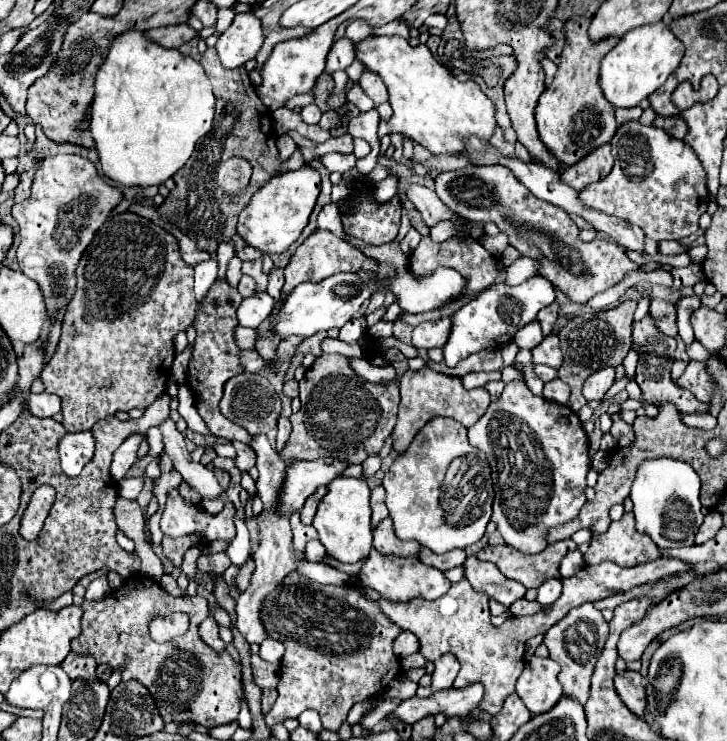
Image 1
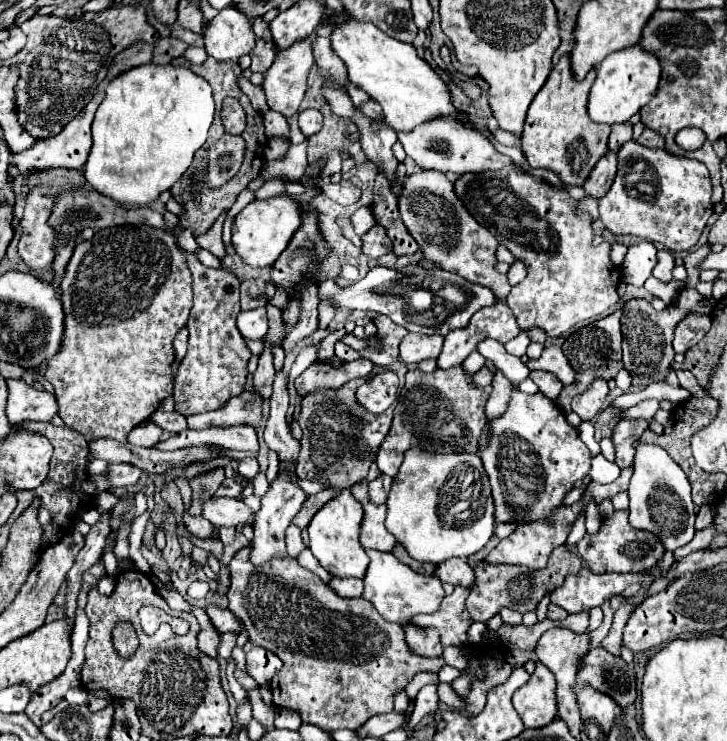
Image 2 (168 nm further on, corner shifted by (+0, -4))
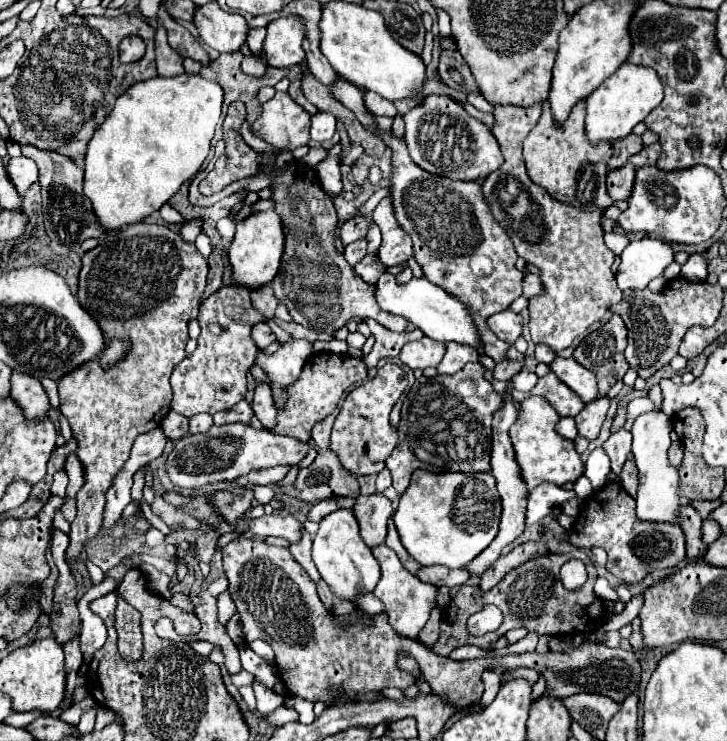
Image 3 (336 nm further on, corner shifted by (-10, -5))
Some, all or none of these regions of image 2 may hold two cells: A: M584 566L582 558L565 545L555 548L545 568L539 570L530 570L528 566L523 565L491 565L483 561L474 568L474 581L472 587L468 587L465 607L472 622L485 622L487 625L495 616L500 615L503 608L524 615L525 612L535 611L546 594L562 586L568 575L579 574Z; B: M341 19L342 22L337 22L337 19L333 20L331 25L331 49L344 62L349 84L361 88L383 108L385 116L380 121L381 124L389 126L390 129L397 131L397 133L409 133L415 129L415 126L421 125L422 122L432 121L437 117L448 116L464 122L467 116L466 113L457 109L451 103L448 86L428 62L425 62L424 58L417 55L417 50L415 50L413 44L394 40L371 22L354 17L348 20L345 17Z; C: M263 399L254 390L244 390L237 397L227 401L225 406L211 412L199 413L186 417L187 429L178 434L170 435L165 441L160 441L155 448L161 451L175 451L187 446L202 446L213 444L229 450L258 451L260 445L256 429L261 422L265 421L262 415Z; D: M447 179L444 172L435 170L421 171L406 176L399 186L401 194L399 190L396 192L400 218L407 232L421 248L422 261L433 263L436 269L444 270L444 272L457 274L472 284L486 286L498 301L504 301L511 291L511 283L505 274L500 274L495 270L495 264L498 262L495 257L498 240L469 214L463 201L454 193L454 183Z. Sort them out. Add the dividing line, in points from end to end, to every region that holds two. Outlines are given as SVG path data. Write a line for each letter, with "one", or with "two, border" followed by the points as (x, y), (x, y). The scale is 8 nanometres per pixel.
A: one
B: one
C: two, border (187, 429), (200, 429), (212, 425), (233, 425), (235, 423), (250, 424), (255, 429)
D: one

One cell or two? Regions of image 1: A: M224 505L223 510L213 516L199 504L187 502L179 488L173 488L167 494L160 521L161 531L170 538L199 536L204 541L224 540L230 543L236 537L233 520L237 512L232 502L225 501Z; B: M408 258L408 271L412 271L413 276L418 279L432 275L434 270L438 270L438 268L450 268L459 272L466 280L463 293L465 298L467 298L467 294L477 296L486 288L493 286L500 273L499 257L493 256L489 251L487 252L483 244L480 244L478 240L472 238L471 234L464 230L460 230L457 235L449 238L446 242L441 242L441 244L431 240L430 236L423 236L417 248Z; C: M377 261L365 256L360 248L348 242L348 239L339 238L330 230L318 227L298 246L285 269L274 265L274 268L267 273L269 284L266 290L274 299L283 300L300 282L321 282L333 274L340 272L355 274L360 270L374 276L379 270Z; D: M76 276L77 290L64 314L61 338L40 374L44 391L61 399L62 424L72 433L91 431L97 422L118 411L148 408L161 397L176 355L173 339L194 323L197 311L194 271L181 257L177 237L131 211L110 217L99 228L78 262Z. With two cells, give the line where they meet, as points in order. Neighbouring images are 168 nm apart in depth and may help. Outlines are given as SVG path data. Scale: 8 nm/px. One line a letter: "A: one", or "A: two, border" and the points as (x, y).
A: one
B: one
C: two, border (284, 269), (284, 284), (280, 290), (282, 298)
D: one

